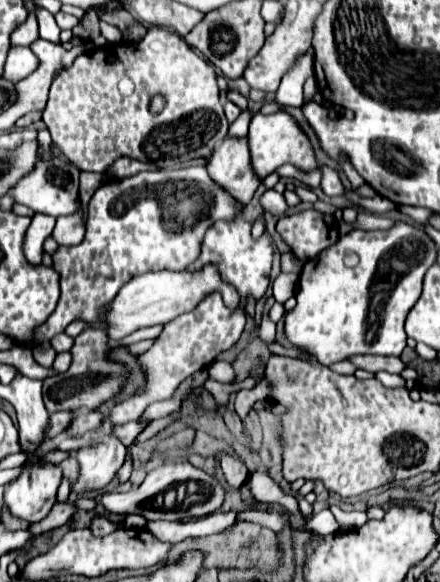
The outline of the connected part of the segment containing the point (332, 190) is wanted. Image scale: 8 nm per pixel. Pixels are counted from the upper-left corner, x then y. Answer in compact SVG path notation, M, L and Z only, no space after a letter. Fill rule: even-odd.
M322 166L322 186L326 196L340 196L344 192L344 186L340 182L340 174L334 168Z

